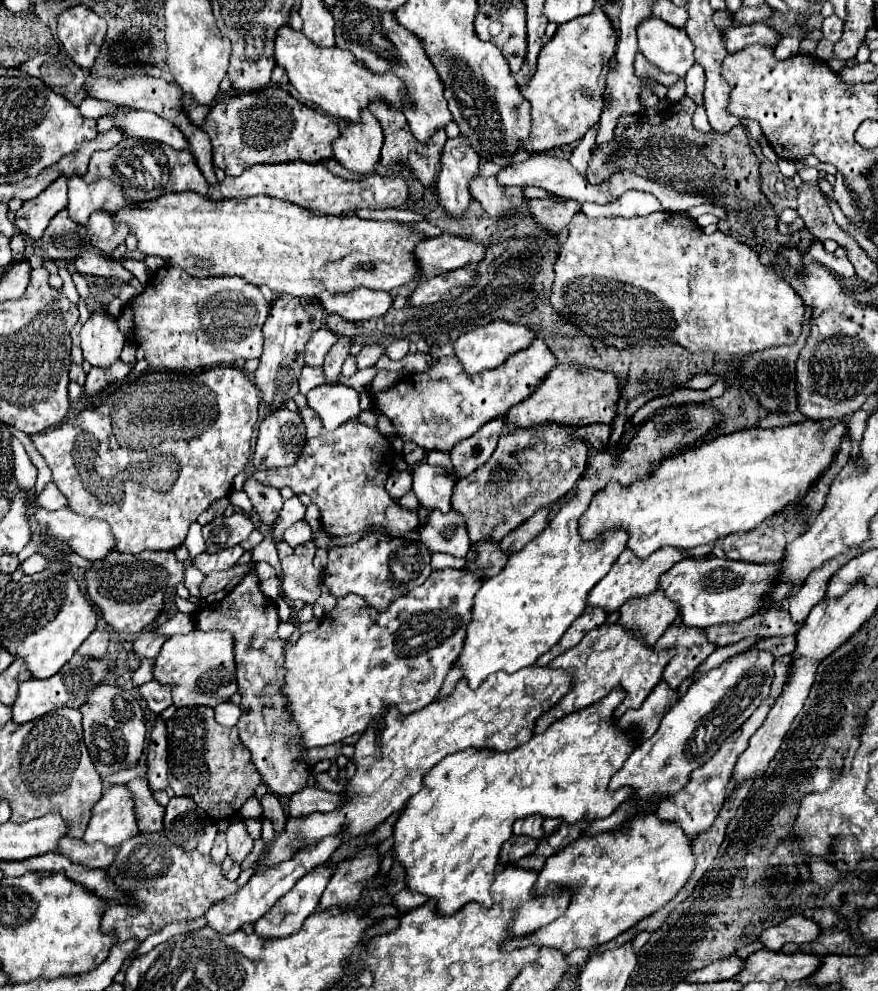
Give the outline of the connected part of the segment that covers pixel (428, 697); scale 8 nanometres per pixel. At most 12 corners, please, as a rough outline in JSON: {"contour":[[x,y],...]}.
{"contour":[[479,571],[375,611],[337,599],[285,651],[305,749],[427,707],[459,659]]}

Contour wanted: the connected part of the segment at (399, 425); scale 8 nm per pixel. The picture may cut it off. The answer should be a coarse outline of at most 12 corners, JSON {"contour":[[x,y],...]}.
{"contour":[[543,339],[467,375],[441,357],[373,403],[403,441],[451,451],[557,365]]}

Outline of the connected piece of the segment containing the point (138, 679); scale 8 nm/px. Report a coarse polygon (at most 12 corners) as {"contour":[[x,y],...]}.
{"contour":[[141,663],[133,681],[143,685],[153,679],[151,663]]}

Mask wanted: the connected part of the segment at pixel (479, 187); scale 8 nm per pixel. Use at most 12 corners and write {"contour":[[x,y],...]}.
{"contour":[[475,175],[471,197],[491,219],[517,211],[521,189],[503,187],[495,177]]}

